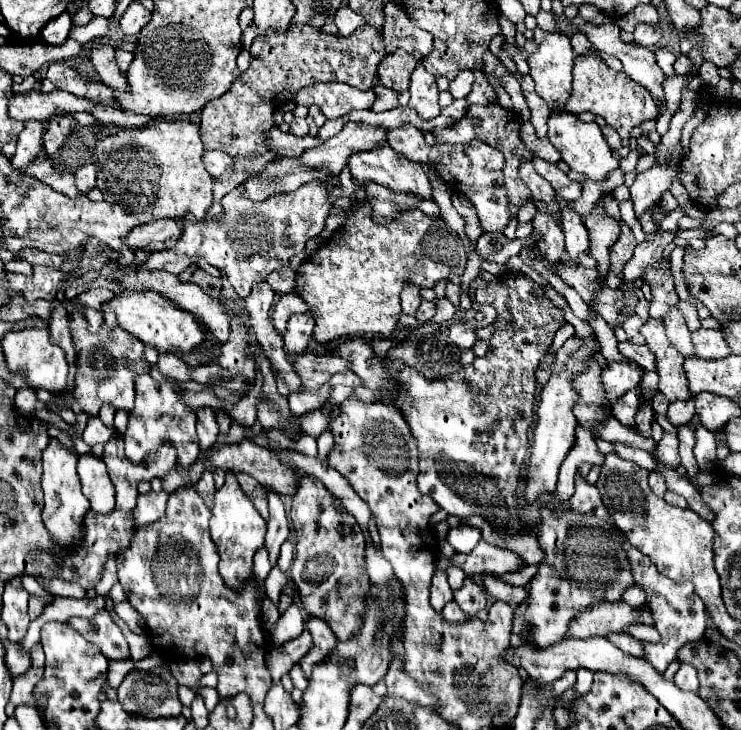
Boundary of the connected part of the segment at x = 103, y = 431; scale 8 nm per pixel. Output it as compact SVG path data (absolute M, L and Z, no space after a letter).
M89 417L87 421L87 427L83 431L83 439L87 445L93 445L93 443L105 443L107 439L111 439L115 435L115 429L113 427L105 427L97 417Z

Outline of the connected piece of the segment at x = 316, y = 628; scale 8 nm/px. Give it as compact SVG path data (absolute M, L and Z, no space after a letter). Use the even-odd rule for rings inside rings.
M309 617L307 627L313 635L313 647L299 663L305 671L305 675L309 675L313 665L319 665L319 663L327 661L327 657L331 657L331 651L335 651L335 645L337 645L337 637L331 633L331 629L327 629L325 621Z

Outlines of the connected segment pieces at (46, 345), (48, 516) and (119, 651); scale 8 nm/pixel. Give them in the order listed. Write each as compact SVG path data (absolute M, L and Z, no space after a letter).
M49 327L9 331L9 333L5 333L1 343L3 343L3 353L5 353L9 369L19 371L27 379L27 387L31 387L33 391L47 389L51 393L65 391L67 375L69 375L69 363L67 363L65 351L59 345L53 345L49 341Z
M55 437L49 439L49 445L43 451L43 491L45 491L43 523L49 529L53 541L59 543L63 549L79 545L81 537L83 537L81 521L89 509L89 501L81 493L79 475L77 475L77 453L69 451Z
M105 609L103 613L97 613L93 619L71 619L69 625L75 627L89 643L97 645L107 659L129 657L129 645L125 637Z

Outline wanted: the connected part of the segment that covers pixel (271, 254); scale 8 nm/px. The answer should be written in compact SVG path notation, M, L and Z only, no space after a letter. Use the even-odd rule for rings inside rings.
M311 181L297 191L279 193L265 201L249 201L235 189L223 197L223 217L218 222L202 220L187 225L181 241L177 241L173 249L151 253L145 265L147 269L163 269L179 275L189 267L189 263L203 257L229 277L241 297L247 297L253 283L265 281L271 271L287 267L289 259L297 255L309 239L321 233L327 213L329 201L325 181ZM233 193L237 193L237 197Z

